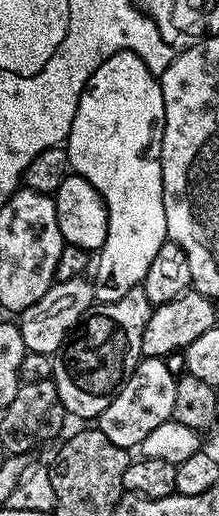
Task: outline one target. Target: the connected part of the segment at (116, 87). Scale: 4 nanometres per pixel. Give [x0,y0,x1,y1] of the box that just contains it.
[67,53,168,305]

